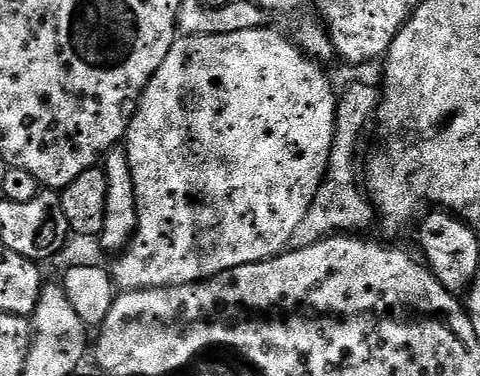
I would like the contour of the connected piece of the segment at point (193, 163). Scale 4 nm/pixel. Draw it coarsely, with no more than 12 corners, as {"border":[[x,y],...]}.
{"border":[[181,36],[124,140],[122,291],[289,248],[338,95],[297,42]]}

